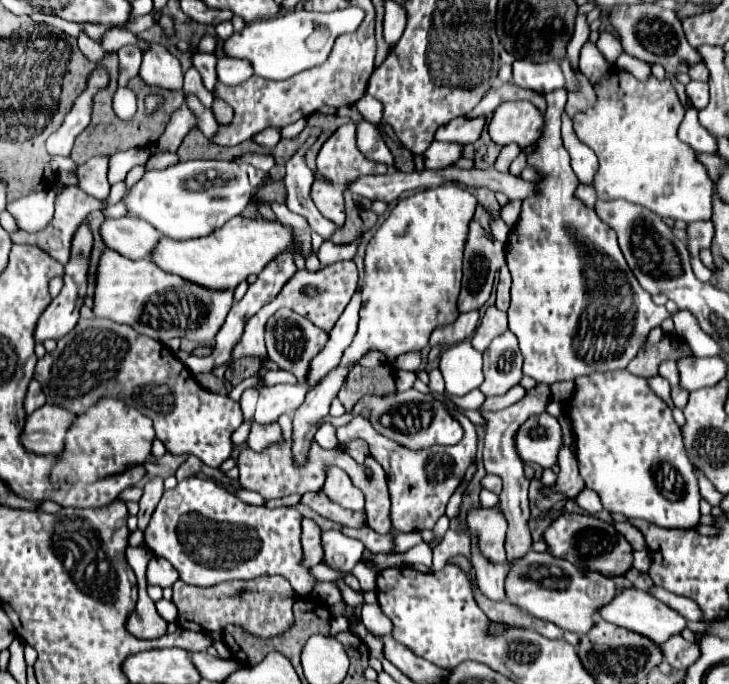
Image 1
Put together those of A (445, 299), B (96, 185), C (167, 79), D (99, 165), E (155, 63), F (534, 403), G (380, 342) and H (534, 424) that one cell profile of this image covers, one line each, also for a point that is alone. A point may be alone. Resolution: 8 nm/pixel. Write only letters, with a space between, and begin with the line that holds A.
A G
B D
C E
F
H

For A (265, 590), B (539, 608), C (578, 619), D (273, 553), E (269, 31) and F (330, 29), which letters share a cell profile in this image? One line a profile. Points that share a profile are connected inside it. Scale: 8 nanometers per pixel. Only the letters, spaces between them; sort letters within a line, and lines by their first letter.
A
B C
D
E F

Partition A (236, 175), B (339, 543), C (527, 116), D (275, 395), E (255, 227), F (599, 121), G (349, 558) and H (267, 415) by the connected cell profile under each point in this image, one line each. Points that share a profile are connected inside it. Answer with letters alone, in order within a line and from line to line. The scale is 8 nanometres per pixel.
A
B G
C
D H
E
F

